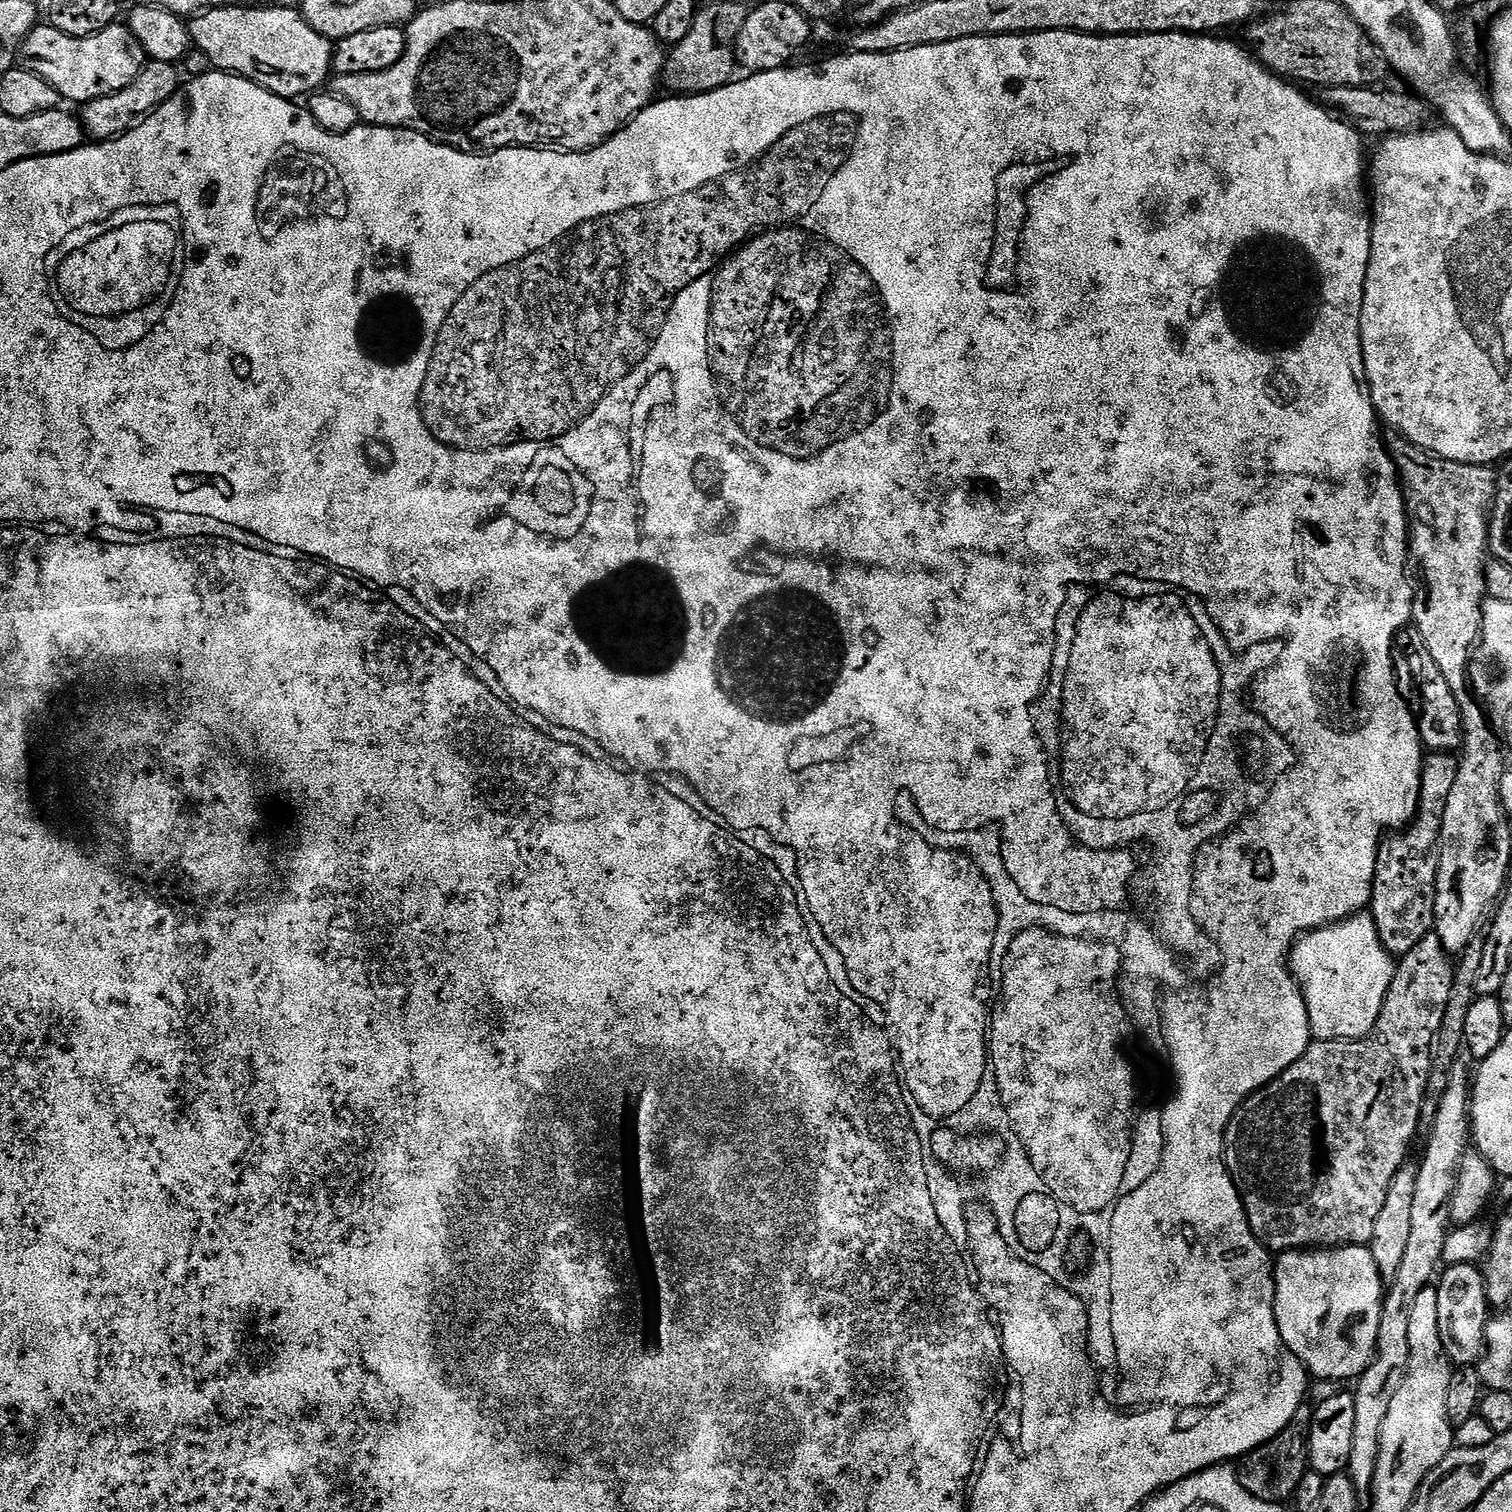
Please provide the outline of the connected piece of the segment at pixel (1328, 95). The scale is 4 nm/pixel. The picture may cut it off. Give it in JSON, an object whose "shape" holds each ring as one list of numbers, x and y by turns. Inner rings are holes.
{"shape":[[1338,86,1337,88,1323,89,1323,107,1339,114,1347,123,1355,126,1365,137,1376,136,1405,136,1408,133,1423,133,1433,123,1434,112,1427,101,1411,91,1404,92,1379,92,1376,88,1361,86]]}

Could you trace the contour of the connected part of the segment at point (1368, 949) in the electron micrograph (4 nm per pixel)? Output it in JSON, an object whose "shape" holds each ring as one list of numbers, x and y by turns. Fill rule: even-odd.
{"shape":[[1368,914,1350,916,1347,920,1339,920,1337,924,1327,924,1325,928,1316,928,1312,932,1301,936,1300,939,1292,945,1290,967,1292,970,1292,976,1297,984,1300,985,1300,992,1304,996,1306,1014,1308,1015,1310,1030,1312,1031,1313,1037,1318,1040,1361,1040,1363,1036,1368,1036,1370,1030,1374,1030,1374,1026,1378,1022,1378,1014,1382,1010,1384,999,1390,990,1390,982,1396,973,1396,966,1397,961,1382,946,1382,942,1378,938,1378,930,1374,926,1371,915]]}

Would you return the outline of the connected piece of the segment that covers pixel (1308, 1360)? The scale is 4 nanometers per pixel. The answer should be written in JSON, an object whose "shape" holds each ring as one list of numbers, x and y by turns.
{"shape":[[1350,1244,1339,1248,1325,1248,1323,1250,1289,1250,1279,1253,1274,1264,1274,1275,1276,1277,1276,1325,1280,1331,1282,1342,1292,1351,1304,1367,1308,1369,1313,1377,1320,1380,1349,1380,1355,1381,1368,1368,1368,1364,1376,1355,1376,1343,1378,1342,1378,1322,1382,1318,1382,1306,1384,1305,1384,1293,1386,1282,1380,1277,1378,1266,1374,1262,1374,1254,1371,1247]]}

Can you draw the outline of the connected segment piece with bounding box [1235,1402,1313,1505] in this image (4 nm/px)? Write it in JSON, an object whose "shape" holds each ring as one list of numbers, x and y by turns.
{"shape":[[1305,1402,1298,1406,1294,1418,1272,1440,1267,1440,1261,1448,1255,1448,1241,1456,1235,1465,1236,1477,1254,1498,1262,1498,1271,1504,1283,1505,1291,1501,1296,1487,1301,1482,1308,1467,1308,1431,1312,1425,1313,1405]]}

